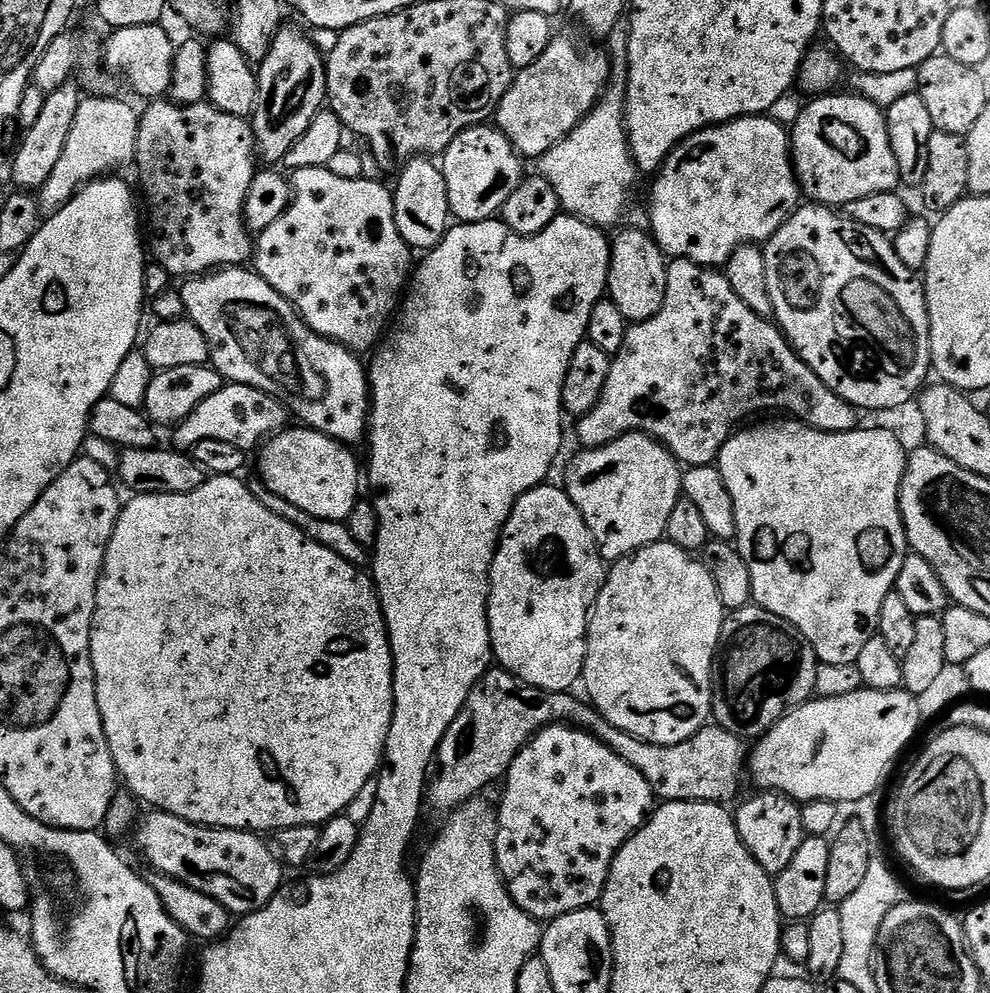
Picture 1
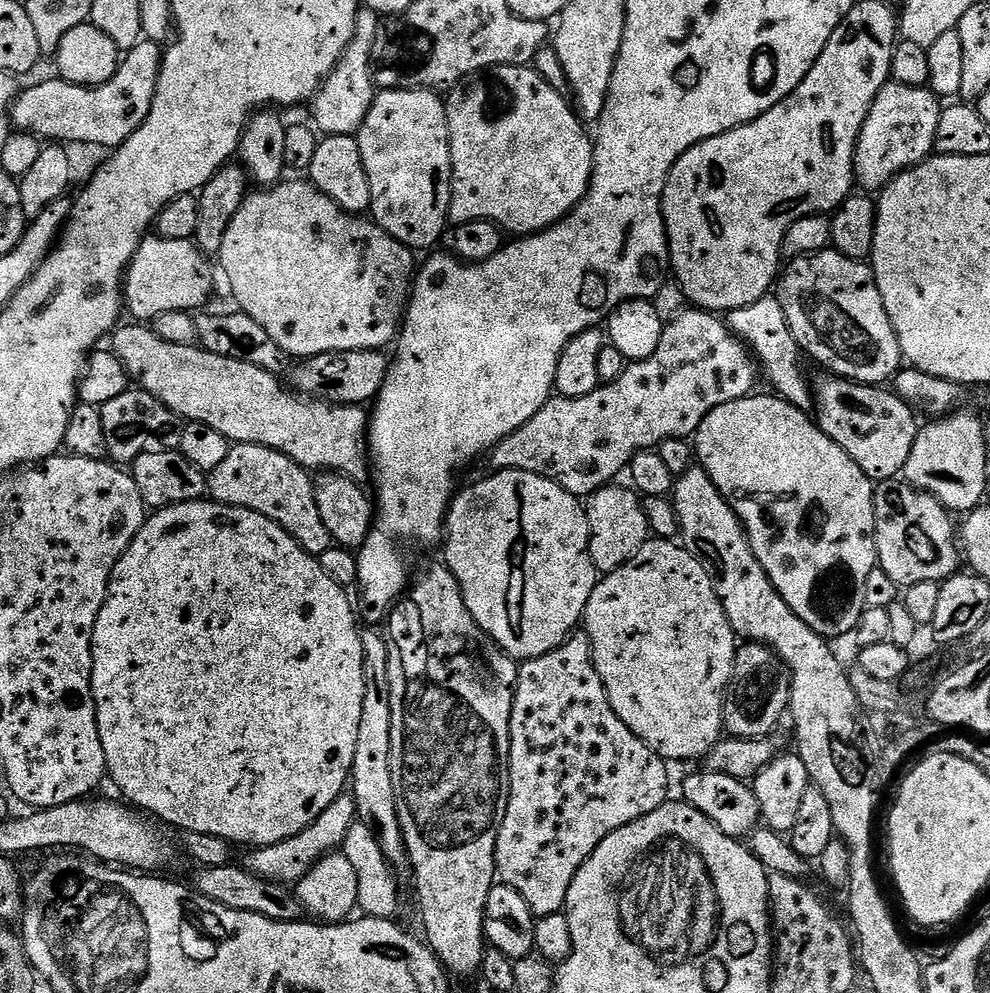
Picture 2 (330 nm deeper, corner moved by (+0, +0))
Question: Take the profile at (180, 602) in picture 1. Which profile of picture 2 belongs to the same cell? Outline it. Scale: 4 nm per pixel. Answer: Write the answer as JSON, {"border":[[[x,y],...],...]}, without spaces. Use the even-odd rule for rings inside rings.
{"border":[[[201,498],[175,504],[169,508],[155,509],[145,519],[144,524],[138,530],[134,542],[122,554],[122,558],[114,566],[112,581],[108,583],[108,597],[102,606],[102,610],[96,619],[94,634],[92,635],[92,697],[96,703],[96,721],[98,722],[98,734],[102,738],[102,750],[106,754],[108,763],[107,775],[110,780],[120,787],[120,792],[129,805],[143,810],[149,817],[157,816],[168,824],[180,828],[184,832],[197,832],[198,834],[214,834],[218,838],[228,841],[233,846],[248,844],[252,848],[265,848],[274,842],[282,842],[286,838],[294,838],[306,826],[310,826],[345,791],[352,774],[352,763],[354,762],[354,748],[357,745],[358,726],[362,717],[362,704],[366,695],[366,682],[363,676],[363,638],[362,628],[356,625],[357,613],[354,604],[348,601],[349,593],[341,584],[334,582],[326,570],[322,570],[319,559],[311,556],[296,539],[289,534],[285,528],[278,526],[270,518],[258,514],[254,510],[235,508],[229,504],[217,504],[211,498]]]}

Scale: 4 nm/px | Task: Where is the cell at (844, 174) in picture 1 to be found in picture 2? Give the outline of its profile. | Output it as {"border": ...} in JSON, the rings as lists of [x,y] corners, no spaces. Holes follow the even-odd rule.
{"border":[[[884,84],[870,106],[870,114],[866,114],[866,122],[856,143],[855,183],[859,187],[861,184],[864,187],[861,189],[869,193],[879,193],[895,176],[933,155],[941,107],[941,97],[934,95],[927,86]]]}

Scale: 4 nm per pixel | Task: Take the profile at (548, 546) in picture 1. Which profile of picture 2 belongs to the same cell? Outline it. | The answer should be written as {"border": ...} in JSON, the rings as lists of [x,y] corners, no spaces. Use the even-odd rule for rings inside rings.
{"border":[[[506,468],[496,470],[485,480],[472,484],[469,488],[461,487],[453,495],[452,503],[448,506],[448,518],[446,521],[446,539],[443,541],[444,548],[443,563],[454,574],[458,586],[462,590],[462,598],[466,602],[466,610],[478,622],[478,626],[502,649],[517,662],[525,660],[536,660],[540,656],[550,654],[559,644],[564,643],[569,634],[577,631],[578,625],[584,619],[584,611],[590,602],[590,594],[596,588],[598,573],[594,562],[588,553],[588,539],[591,530],[588,529],[588,513],[585,505],[574,494],[570,494],[562,486],[558,486],[550,478],[542,478],[538,474],[530,474],[526,470],[517,468]]]}

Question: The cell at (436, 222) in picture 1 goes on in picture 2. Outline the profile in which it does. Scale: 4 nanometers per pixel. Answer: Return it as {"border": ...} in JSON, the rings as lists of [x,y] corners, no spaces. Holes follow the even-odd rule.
{"border":[[[385,88],[377,91],[376,96],[372,99],[370,114],[366,114],[366,122],[362,122],[360,131],[356,133],[355,137],[358,142],[358,150],[362,154],[362,166],[366,170],[366,178],[370,182],[371,219],[375,220],[382,230],[389,232],[398,242],[402,242],[407,248],[413,250],[432,248],[443,236],[445,239],[446,229],[450,224],[448,211],[452,205],[452,155],[448,141],[448,105],[445,97],[439,91],[430,88]]]}

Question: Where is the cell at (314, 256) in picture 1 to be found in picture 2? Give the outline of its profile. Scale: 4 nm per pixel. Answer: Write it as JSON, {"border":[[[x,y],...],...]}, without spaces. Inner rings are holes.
{"border":[[[285,179],[279,184],[271,185],[267,190],[256,190],[260,192],[253,191],[245,196],[244,205],[240,207],[238,214],[234,214],[230,230],[226,230],[218,263],[224,271],[225,278],[228,279],[228,288],[236,299],[235,307],[250,318],[254,318],[254,322],[258,322],[258,326],[262,326],[262,330],[266,330],[266,334],[270,334],[270,338],[274,338],[274,342],[278,342],[282,351],[287,352],[292,358],[311,358],[331,352],[375,352],[387,349],[387,344],[391,345],[397,339],[412,295],[412,285],[418,271],[418,260],[412,257],[415,256],[413,249],[407,248],[389,232],[382,230],[375,220],[342,211],[332,199],[319,192],[315,184],[307,179],[292,179],[296,180]]]}

